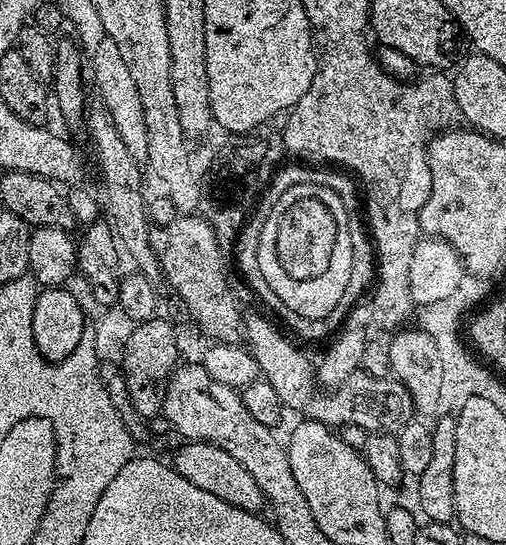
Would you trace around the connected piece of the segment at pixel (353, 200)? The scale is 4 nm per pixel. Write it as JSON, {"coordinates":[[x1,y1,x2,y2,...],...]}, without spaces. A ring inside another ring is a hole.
{"coordinates":[[292,162,296,163,288,163,285,167,278,168,277,171,273,173,272,180,270,180,269,183,267,180,266,186,263,188,254,210,247,216,246,222,241,226,239,234,236,236,234,255,236,255,236,267,240,270,240,275,244,278,245,285,273,311,271,314,275,316,289,332,297,331,304,339,320,339,327,333,328,327,337,326,336,328,339,328,341,326,339,323,351,313,352,306,363,297,364,290,366,290,366,295,369,288,373,286,376,278,374,244,366,226,365,212,362,210,362,195,358,190,357,180,353,178,351,174,345,173,340,169,329,169,324,165,308,165,312,167,303,167,303,165,300,164,303,162],[295,183,317,183,323,187,329,187,334,193,338,193,338,197,342,201,342,205,348,214,348,228,350,229,350,237,352,238,350,281,346,285,345,291,342,292,342,297,338,300,338,305,334,305,334,309,325,319,303,319,302,317,298,317,298,313,286,309,286,305,282,305,278,293,274,293,274,289,270,289,270,285,266,285,266,277,262,277,262,269,258,269,258,237,262,233,262,225,266,221,266,217,270,213,274,201,278,201,278,197,282,197,282,193,286,193,286,189,290,189,290,185,294,185]]}

